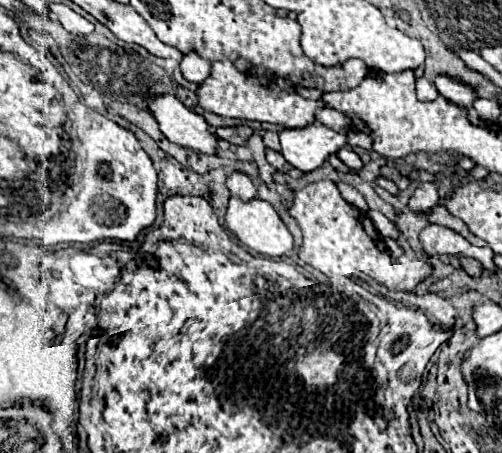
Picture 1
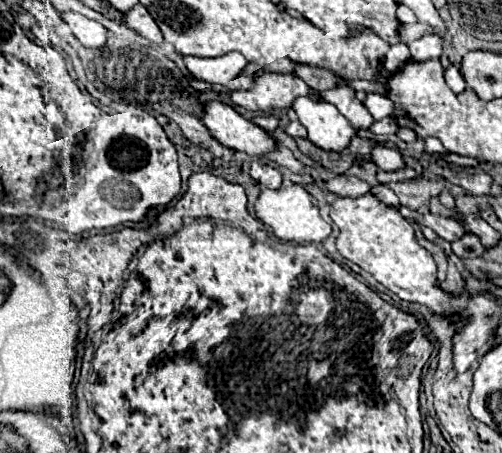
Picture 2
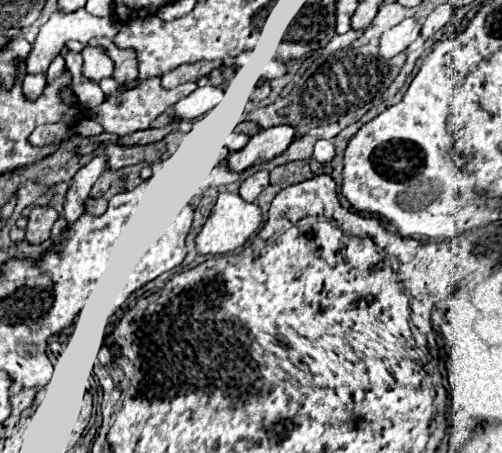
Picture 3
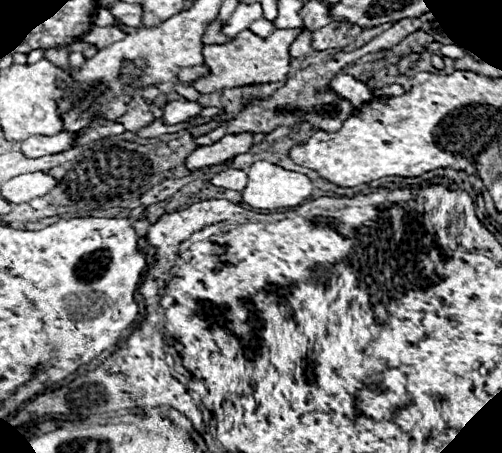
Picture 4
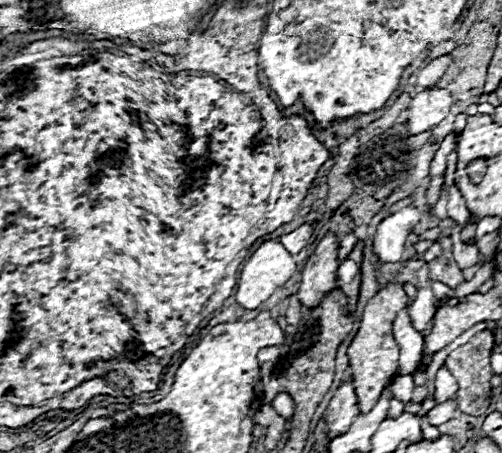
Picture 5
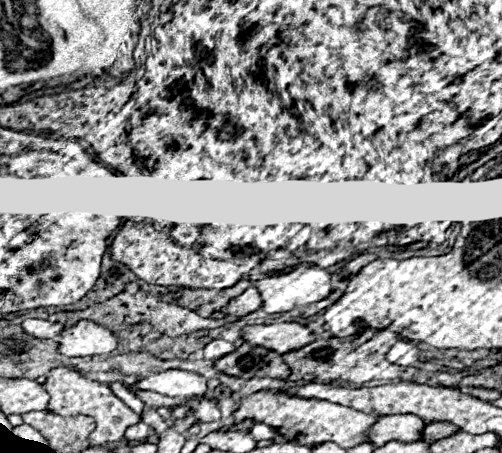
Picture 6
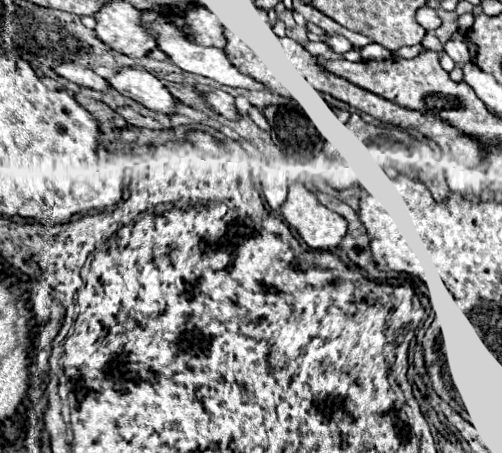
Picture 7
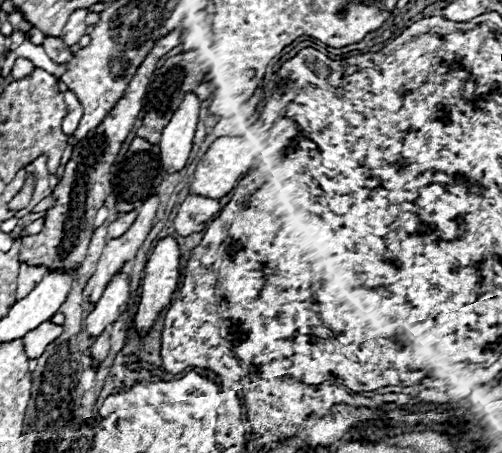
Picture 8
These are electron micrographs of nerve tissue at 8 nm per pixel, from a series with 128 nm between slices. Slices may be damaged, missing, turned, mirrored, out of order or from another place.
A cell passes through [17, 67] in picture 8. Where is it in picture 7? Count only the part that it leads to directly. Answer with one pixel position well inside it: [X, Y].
[429, 19]

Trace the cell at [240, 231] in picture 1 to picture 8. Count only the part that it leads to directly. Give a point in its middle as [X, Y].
[228, 159]

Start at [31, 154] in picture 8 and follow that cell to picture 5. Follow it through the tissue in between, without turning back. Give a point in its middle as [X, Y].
[469, 364]

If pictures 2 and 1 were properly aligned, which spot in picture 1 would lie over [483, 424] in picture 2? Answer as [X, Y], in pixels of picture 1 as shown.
[486, 424]

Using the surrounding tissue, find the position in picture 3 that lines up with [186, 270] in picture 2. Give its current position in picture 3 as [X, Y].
[339, 282]

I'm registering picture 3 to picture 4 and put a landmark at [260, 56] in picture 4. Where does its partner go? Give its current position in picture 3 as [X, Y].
[115, 100]

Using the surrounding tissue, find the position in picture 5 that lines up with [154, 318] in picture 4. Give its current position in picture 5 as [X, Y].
[242, 95]

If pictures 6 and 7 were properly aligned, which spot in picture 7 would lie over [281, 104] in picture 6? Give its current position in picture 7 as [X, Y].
[228, 340]

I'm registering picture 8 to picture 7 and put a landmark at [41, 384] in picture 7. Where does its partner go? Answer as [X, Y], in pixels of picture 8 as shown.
[419, 410]

